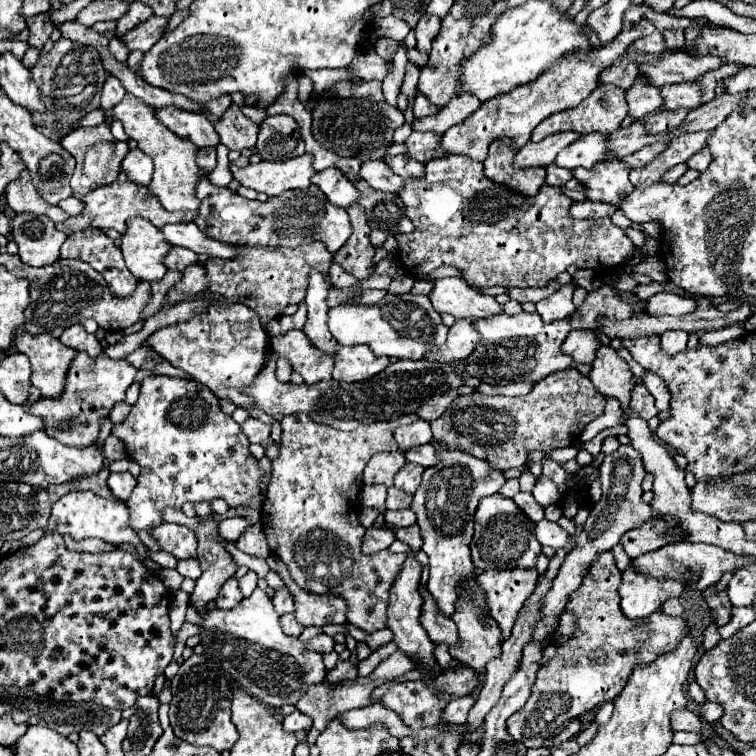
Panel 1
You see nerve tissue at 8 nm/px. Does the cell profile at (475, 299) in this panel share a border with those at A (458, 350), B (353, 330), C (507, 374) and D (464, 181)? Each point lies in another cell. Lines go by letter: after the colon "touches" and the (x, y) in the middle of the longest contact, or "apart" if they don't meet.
A: touches (466, 317)
B: touches (433, 306)
C: touches (489, 316)
D: touches (470, 285)

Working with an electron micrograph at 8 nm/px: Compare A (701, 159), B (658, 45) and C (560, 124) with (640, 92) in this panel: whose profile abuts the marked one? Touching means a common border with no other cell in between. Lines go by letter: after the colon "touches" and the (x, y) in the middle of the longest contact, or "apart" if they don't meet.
A: apart
B: apart
C: touches (626, 103)

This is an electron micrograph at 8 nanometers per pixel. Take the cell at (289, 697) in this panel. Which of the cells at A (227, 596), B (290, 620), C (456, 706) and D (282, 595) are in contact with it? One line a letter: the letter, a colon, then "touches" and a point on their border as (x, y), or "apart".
A: touches (231, 608)
B: touches (283, 629)
C: apart
D: touches (274, 607)

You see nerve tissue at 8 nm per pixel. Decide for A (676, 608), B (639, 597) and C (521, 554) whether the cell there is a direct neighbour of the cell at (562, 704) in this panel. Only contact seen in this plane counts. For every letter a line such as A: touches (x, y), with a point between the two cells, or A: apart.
A: touches (671, 615)
B: touches (621, 608)
C: apart

